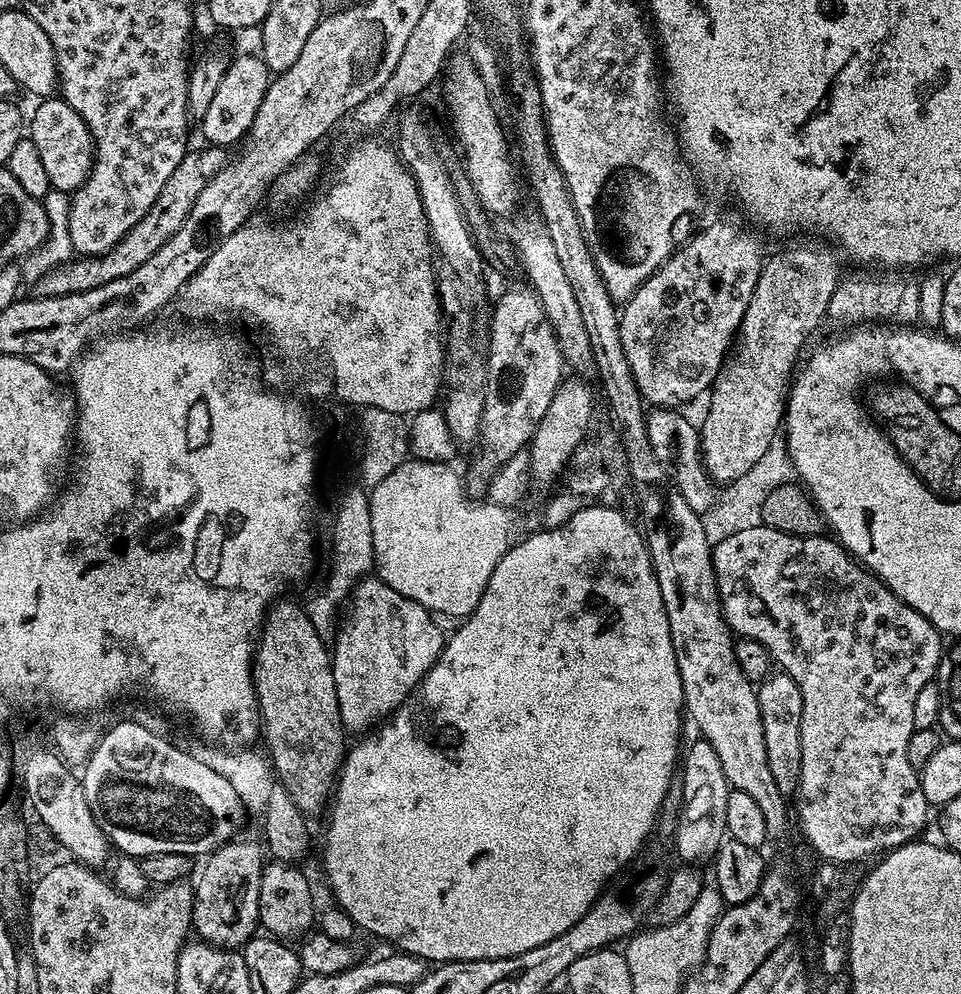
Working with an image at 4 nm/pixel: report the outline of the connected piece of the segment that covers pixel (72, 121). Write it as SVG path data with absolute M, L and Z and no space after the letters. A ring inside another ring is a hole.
M44 98L30 112L30 139L42 158L46 175L50 177L50 186L57 192L69 194L83 186L86 178L92 173L94 141L82 114L74 110L63 98Z

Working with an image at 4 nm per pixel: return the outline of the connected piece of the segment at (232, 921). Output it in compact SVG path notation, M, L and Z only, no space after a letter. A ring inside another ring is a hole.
M233 838L216 852L209 853L198 880L194 882L192 901L193 931L205 943L235 949L246 944L259 927L261 874L266 862L263 847L250 840Z

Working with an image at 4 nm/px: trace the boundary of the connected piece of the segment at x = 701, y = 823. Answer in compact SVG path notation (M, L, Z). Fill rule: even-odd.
M703 738L697 739L693 749L683 757L682 765L685 768L685 796L674 846L680 851L680 856L684 862L696 862L692 860L711 861L726 839L728 830L726 826L726 798L730 791L730 785L722 770L722 762L718 760L718 754L714 752L714 746L710 746L707 740Z

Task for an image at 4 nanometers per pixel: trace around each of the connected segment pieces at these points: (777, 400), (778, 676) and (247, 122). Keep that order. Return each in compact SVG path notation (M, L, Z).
M788 244L781 252L776 252L773 256L771 253L771 255L765 259L764 267L760 269L758 282L754 286L754 294L750 298L750 306L746 306L746 314L740 323L740 330L734 351L725 359L724 367L721 368L719 374L717 374L716 382L710 389L712 401L708 404L708 417L704 420L704 428L702 424L700 450L704 453L704 469L708 471L708 475L712 477L717 485L727 486L739 478L740 475L746 474L746 472L762 458L762 454L765 454L766 450L769 449L770 442L773 441L774 436L782 431L782 421L786 411L786 397L790 387L790 381L794 375L794 369L801 359L800 351L803 350L804 343L808 340L808 332L814 331L815 328L819 326L820 319L823 321L825 317L827 317L830 298L834 298L834 290L840 284L841 279L840 260L824 244Z
M776 670L759 681L756 697L762 714L762 738L766 738L766 762L770 762L770 771L774 773L774 782L778 782L778 790L791 797L797 791L802 774L802 690L798 690L798 682L794 682L787 672Z
M233 55L226 75L218 85L218 94L210 101L210 110L198 122L200 132L207 143L212 146L239 145L247 136L254 122L254 114L258 114L258 106L262 106L262 98L266 98L266 90L270 83L270 73L263 56Z

